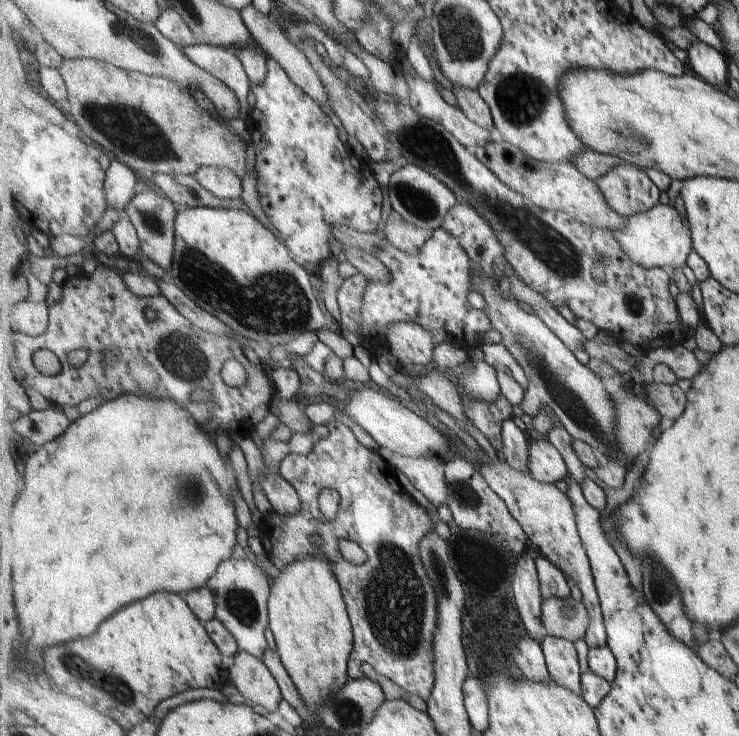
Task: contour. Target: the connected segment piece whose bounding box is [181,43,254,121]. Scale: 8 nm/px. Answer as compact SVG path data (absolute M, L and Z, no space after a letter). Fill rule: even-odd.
M199 43L181 47L201 68L228 84L241 101L240 118L244 121L253 111L252 84L245 65L235 50Z

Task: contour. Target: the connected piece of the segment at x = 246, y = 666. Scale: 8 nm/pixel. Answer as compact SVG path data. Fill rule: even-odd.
M239 650L228 674L238 689L239 700L248 704L260 704L269 712L279 708L283 698L282 690L262 659Z

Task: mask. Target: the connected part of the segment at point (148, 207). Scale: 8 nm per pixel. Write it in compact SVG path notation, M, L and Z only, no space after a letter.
M151 186L149 191L136 194L127 206L127 217L138 230L143 254L166 272L169 272L174 261L176 243L174 225L177 213L178 210L173 201L158 188Z

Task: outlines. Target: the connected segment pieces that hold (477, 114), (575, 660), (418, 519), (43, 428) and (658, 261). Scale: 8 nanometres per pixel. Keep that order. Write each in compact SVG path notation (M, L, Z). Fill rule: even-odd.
M452 84L454 93L458 100L458 106L472 121L479 126L490 131L496 131L496 124L492 115L489 104L485 102L483 96L478 89L470 89L469 87L455 86Z
M548 634L542 647L553 680L582 696L581 664L574 642Z
M333 419L325 427L329 435L314 443L310 453L291 453L280 464L279 473L297 489L302 510L297 515L273 512L271 518L259 522L260 542L269 560L279 571L283 571L291 563L311 556L311 534L318 533L323 541L319 546L320 551L324 553L339 584L342 585L342 593L354 628L354 651L348 664L349 678L362 678L359 668L371 666L401 689L419 696L427 703L436 681L434 636L438 628L438 596L423 564L420 548L422 540L430 535L432 520L427 510L417 504L399 484L394 467L387 466L379 452L373 452L359 444L355 432L347 424ZM325 488L336 490L341 496L339 510L332 523L327 522L319 510L319 492ZM341 538L356 542L367 554L367 561L360 566L347 562L339 548Z
M43 406L29 414L17 413L14 428L18 434L34 442L34 448L59 438L69 428L69 418L61 409Z
M655 205L655 208L649 209L646 213L637 213L626 218L626 225L618 231L611 231L619 240L624 251L630 256L632 261L638 265L647 267L661 267L669 270L680 270L688 264L688 258L694 250L694 240L692 237L692 228L687 216L681 217L681 214L675 210L673 205Z

